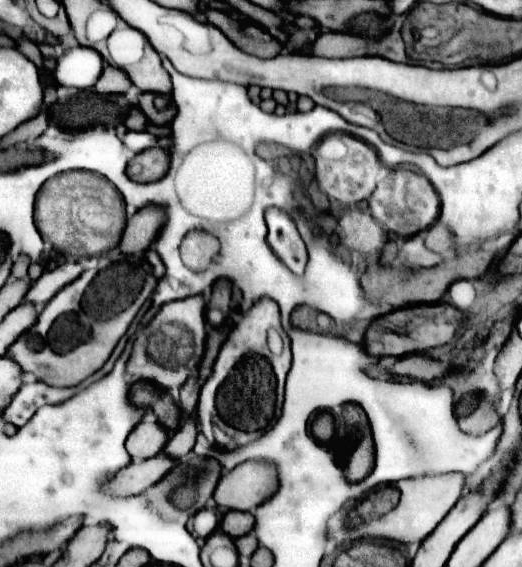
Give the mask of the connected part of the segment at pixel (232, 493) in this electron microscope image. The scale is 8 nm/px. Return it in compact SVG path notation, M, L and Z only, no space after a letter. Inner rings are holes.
M245 462L227 472L217 488L215 502L221 512L241 510L251 512L277 490L277 472L271 464Z

